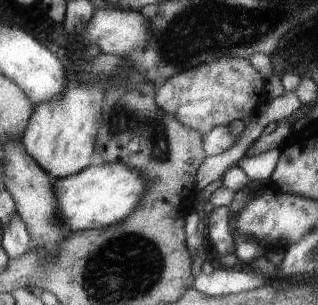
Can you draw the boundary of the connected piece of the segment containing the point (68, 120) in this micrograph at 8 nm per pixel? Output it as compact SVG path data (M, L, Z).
M103 84L95 88L77 86L62 92L63 98L37 103L21 141L35 162L56 180L77 175L91 164L95 152L95 134L99 132L99 118L105 100Z

